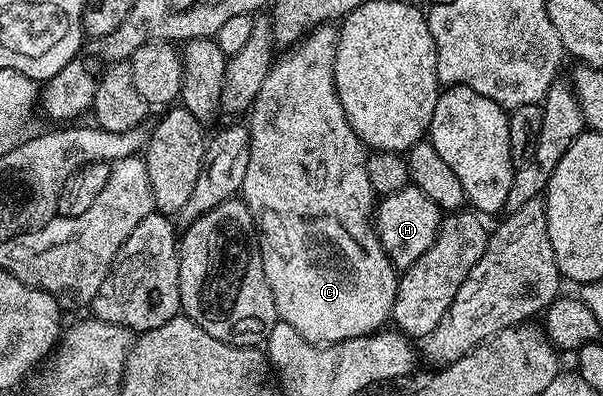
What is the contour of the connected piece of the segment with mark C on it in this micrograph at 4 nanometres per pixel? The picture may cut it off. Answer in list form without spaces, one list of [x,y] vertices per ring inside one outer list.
[[[326,23],[306,33],[296,45],[286,48],[285,53],[276,58],[269,66],[269,73],[259,87],[259,95],[255,95],[253,104],[247,113],[249,127],[249,158],[247,159],[247,175],[243,175],[243,187],[240,196],[245,206],[251,211],[253,223],[257,226],[257,236],[261,246],[263,259],[263,275],[267,275],[267,283],[271,287],[271,295],[275,299],[277,316],[282,321],[291,323],[303,339],[315,345],[334,345],[337,341],[346,341],[362,337],[368,333],[376,333],[386,328],[387,322],[393,316],[393,304],[397,294],[398,270],[394,269],[390,259],[377,238],[375,228],[375,194],[371,187],[371,179],[367,179],[367,146],[361,142],[359,135],[347,123],[343,103],[339,103],[339,95],[335,91],[333,64],[337,50],[338,30],[332,24]]]

